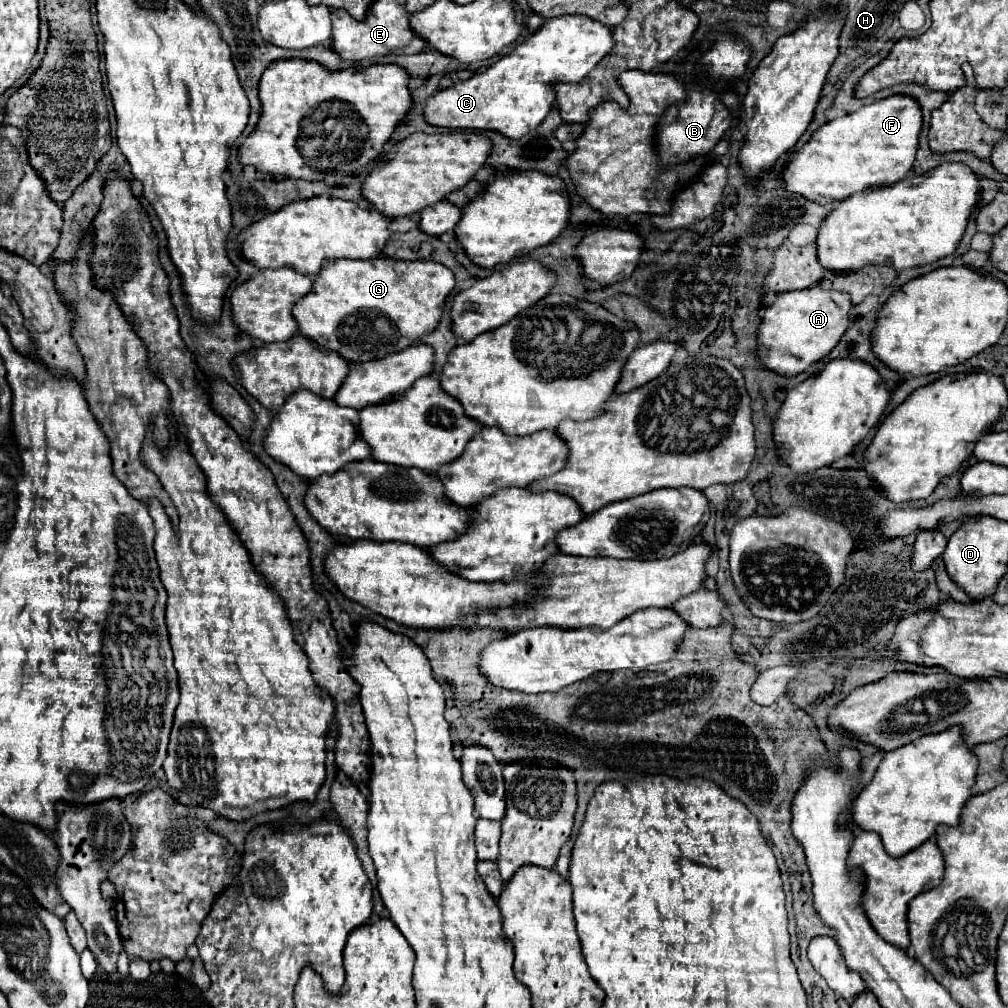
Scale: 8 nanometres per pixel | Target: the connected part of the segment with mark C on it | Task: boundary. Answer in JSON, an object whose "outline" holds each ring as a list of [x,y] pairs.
{"outline":[[[555,17],[487,71],[431,95],[423,107],[425,121],[447,129],[489,129],[509,139],[523,137],[553,109],[553,85],[585,79],[611,47],[613,29],[593,23],[589,17]]]}

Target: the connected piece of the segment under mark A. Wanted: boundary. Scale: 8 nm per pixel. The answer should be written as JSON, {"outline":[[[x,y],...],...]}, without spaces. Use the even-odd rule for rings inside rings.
{"outline":[[[819,285],[777,295],[775,303],[765,309],[757,327],[757,349],[765,369],[793,377],[805,371],[815,361],[827,357],[849,327],[851,301],[845,293],[829,291]]]}

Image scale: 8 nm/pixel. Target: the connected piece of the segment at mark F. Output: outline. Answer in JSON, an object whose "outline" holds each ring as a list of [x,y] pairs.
{"outline":[[[893,95],[855,113],[839,117],[819,127],[811,139],[795,151],[781,181],[789,193],[797,193],[815,203],[843,201],[869,187],[885,187],[901,181],[913,169],[921,131],[919,103],[905,95]]]}

